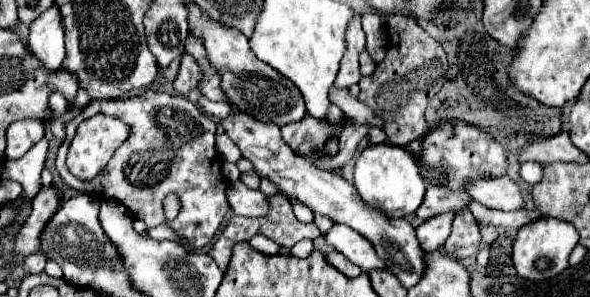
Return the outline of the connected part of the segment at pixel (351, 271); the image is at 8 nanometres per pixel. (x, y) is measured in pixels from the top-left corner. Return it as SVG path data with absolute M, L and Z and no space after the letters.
M330 252L330 254L326 254L326 260L334 266L334 268L338 268L342 274L346 274L348 278L356 278L358 274L362 274L362 270L358 268L358 266L354 266L344 254L340 254L340 252Z

